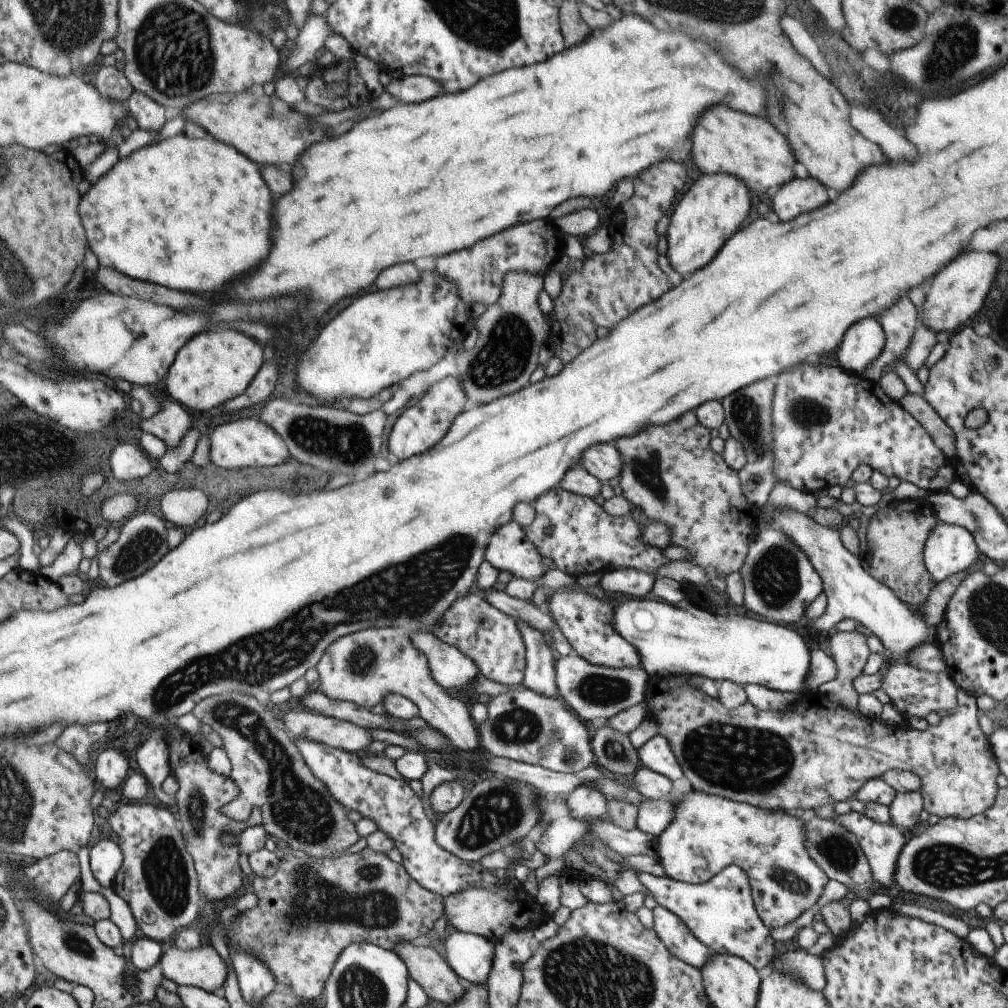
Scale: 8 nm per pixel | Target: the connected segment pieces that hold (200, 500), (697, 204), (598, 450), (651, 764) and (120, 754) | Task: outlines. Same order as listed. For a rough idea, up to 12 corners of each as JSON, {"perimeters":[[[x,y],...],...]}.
{"perimeters":[[[194,488],[159,499],[166,520],[178,527],[199,522],[211,504]],[[701,174],[665,232],[677,274],[703,268],[751,208],[737,176]],[[611,444],[589,446],[583,466],[605,482],[621,474],[623,462]],[[654,735],[636,752],[641,767],[669,781],[683,776],[669,742]],[[109,748],[96,759],[100,788],[123,787],[127,751]]]}

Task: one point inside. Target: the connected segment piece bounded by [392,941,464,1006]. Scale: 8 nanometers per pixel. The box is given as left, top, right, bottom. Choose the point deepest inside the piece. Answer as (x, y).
(440, 984)

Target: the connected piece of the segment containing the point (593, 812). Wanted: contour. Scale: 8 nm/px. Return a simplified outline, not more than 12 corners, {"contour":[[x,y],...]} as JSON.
{"contour":[[579,786],[565,795],[571,818],[601,817],[606,802],[599,790]]}

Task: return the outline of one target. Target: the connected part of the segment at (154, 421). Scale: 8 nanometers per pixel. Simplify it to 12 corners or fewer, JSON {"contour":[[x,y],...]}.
{"contour":[[173,398],[139,424],[175,448],[193,426],[191,412]]}

